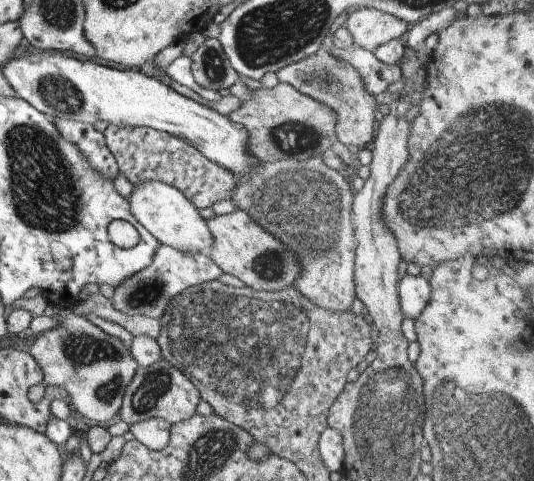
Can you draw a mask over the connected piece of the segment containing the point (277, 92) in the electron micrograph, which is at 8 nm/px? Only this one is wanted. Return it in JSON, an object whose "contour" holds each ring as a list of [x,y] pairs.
{"contour":[[[280,82],[272,88],[259,87],[259,89],[254,90],[251,99],[240,102],[239,107],[226,116],[229,121],[245,127],[247,137],[249,137],[249,153],[253,157],[257,157],[257,161],[272,162],[286,160],[299,163],[300,161],[308,160],[310,157],[315,157],[315,155],[322,157],[330,153],[331,147],[337,143],[335,135],[337,117],[333,113],[333,109],[313,97],[299,93],[289,83]]]}

